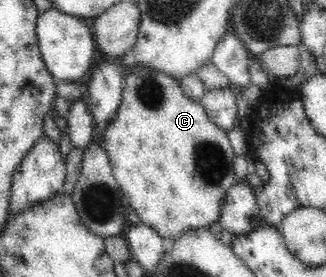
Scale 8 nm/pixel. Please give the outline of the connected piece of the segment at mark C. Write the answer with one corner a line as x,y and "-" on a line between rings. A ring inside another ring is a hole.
149,68
127,69
126,72
122,73
122,79
123,88
117,112
107,123
102,140
99,140
110,158
112,173
120,191
129,200
129,206
135,208
141,223
149,225
151,229
154,229
161,237
165,238
167,242
177,241
183,233
193,233
194,230
209,228
215,220
220,220
223,199
226,197
229,187
235,182
233,160
235,160
236,155
229,143
227,132
211,121
211,117
209,117
203,105
187,97
183,93
179,81
169,77
169,74
152,72

